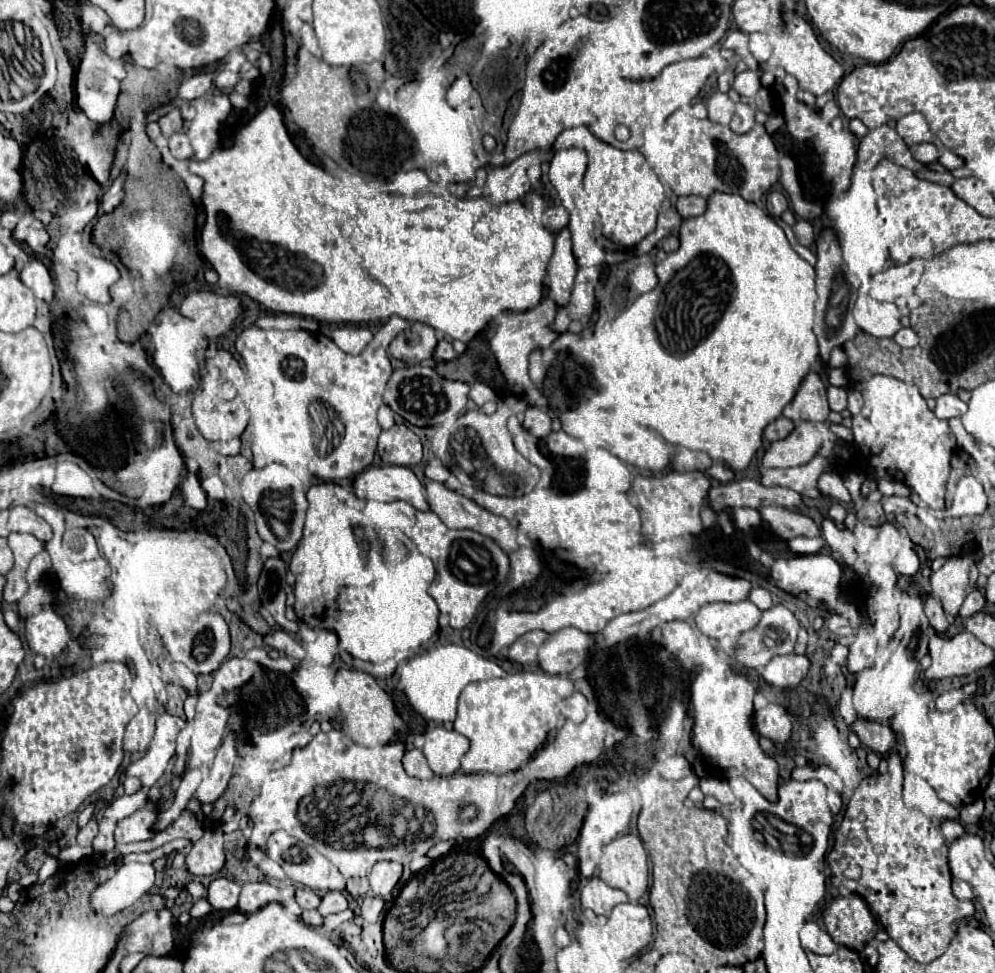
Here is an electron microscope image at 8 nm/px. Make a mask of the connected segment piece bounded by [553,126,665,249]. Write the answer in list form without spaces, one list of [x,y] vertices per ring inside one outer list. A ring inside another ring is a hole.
[[[585,126],[565,129],[557,137],[553,144],[556,150],[577,147],[589,153],[589,165],[585,173],[585,191],[597,193],[601,197],[601,213],[615,213],[611,215],[611,221],[601,221],[603,235],[609,237],[615,245],[633,249],[643,237],[655,231],[655,221],[661,209],[661,203],[665,201],[665,189],[661,181],[655,177],[655,173],[649,169],[645,157],[633,149],[633,151],[621,151],[613,145],[607,145],[599,141]],[[643,225],[643,233],[637,229]]]

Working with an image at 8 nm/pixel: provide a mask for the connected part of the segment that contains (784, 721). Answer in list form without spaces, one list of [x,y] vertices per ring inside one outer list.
[[[769,703],[767,707],[755,711],[755,727],[759,735],[775,743],[785,743],[791,735],[789,715],[781,705],[775,705],[775,703]]]

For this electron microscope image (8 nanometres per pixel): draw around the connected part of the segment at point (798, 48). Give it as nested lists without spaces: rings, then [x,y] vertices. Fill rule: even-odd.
[[[797,21],[797,29],[789,29],[789,45],[785,45],[781,49],[779,65],[787,73],[791,73],[793,77],[797,77],[799,87],[803,91],[809,91],[813,95],[823,95],[827,91],[833,91],[841,83],[843,73],[845,73],[845,69],[821,47],[821,43],[815,37],[811,25],[805,23],[805,21]]]

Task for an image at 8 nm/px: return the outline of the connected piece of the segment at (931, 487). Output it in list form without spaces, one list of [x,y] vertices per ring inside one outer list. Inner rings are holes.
[[[875,375],[871,377],[862,390],[870,409],[869,421],[879,423],[879,435],[897,441],[897,471],[895,479],[905,483],[911,491],[915,491],[931,509],[945,509],[945,487],[951,473],[951,453],[955,449],[955,441],[947,421],[935,417],[929,411],[925,399],[921,397],[915,385],[907,385],[895,377]],[[871,395],[871,402],[869,402]]]

